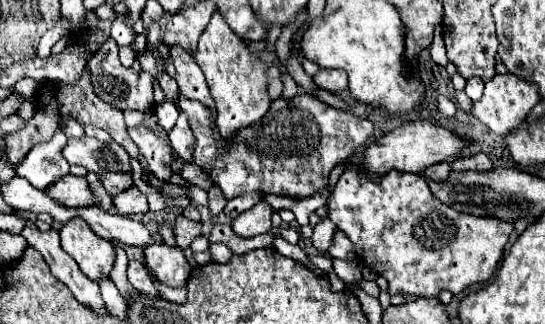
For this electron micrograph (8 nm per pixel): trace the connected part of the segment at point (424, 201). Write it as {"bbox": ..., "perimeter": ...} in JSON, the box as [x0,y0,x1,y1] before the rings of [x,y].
{"bbox":[327,167,513,297],"perimeter":[[[357,167],[345,169],[327,199],[327,207],[327,217],[351,239],[351,243],[355,245],[355,253],[365,263],[365,267],[389,281],[389,291],[417,297],[437,297],[441,291],[451,291],[453,295],[457,295],[469,285],[485,283],[497,269],[509,233],[513,231],[511,223],[495,221],[493,217],[489,219],[457,213],[455,209],[435,199],[429,183],[419,173],[407,173],[397,169],[389,171],[377,181],[359,173]]]}

